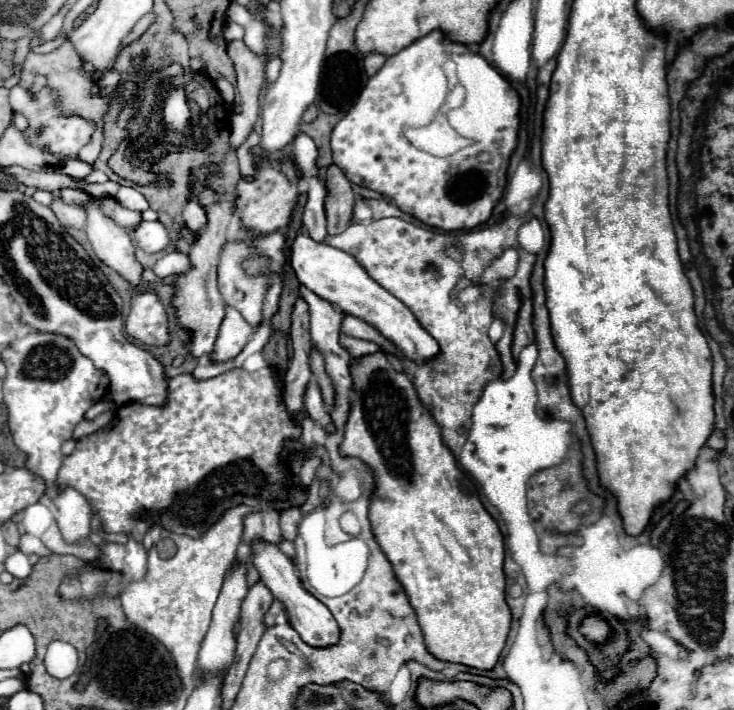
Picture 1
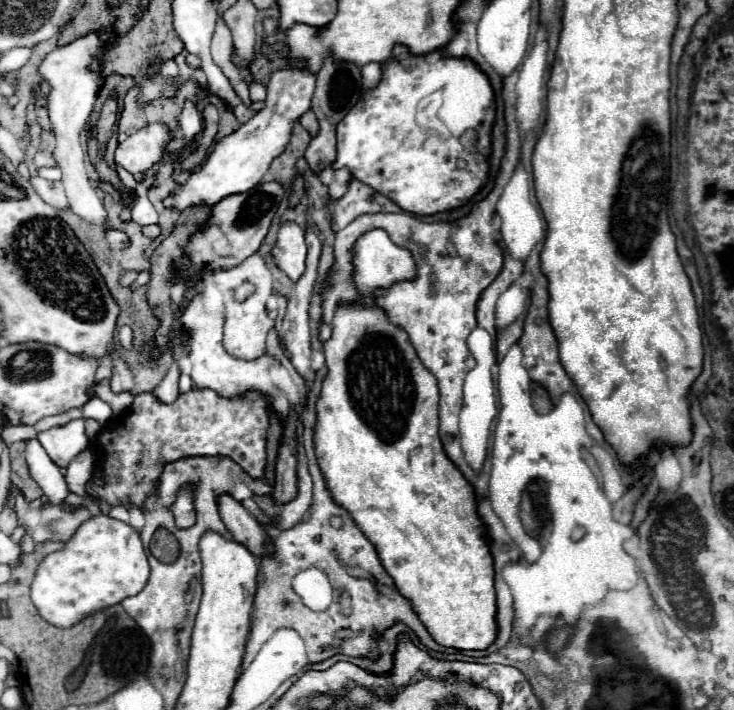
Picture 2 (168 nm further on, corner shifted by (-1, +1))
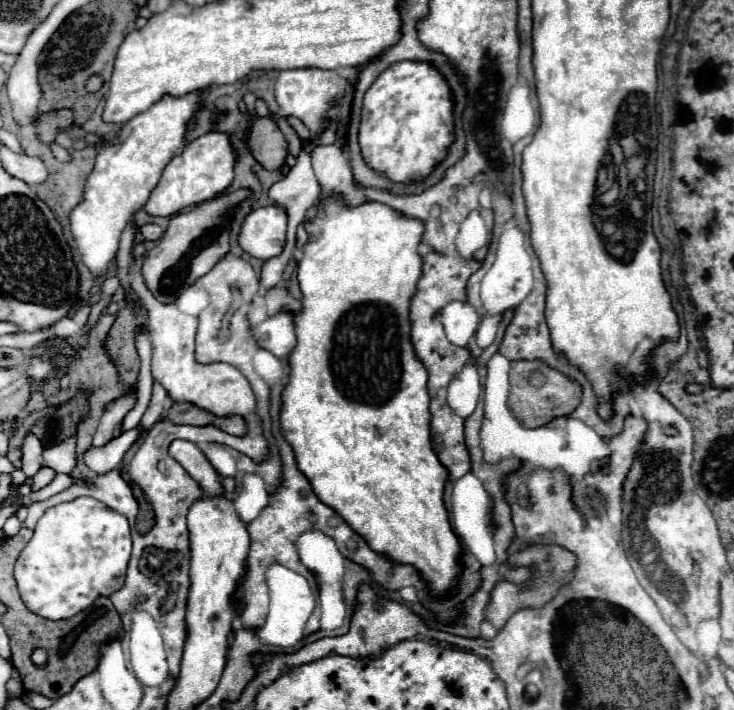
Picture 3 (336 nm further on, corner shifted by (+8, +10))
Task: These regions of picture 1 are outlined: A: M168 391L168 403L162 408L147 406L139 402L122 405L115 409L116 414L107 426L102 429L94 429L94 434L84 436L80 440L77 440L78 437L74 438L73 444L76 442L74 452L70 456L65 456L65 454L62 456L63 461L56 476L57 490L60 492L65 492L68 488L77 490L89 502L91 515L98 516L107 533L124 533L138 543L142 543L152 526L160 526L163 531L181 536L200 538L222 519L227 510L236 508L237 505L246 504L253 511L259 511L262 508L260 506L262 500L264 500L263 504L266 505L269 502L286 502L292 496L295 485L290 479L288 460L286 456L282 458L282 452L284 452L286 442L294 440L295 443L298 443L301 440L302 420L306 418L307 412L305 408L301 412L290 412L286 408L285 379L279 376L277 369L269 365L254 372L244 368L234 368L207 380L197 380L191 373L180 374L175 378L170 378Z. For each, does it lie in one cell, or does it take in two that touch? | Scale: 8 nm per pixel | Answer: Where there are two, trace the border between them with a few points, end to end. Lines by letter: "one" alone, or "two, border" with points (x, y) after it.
A: one

